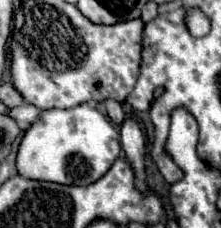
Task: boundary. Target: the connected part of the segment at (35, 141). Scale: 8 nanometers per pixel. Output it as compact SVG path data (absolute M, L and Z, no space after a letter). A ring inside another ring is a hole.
M82 103L72 109L44 111L40 119L24 133L16 167L26 179L60 185L90 185L112 167L120 151L120 135L112 123L98 109Z

